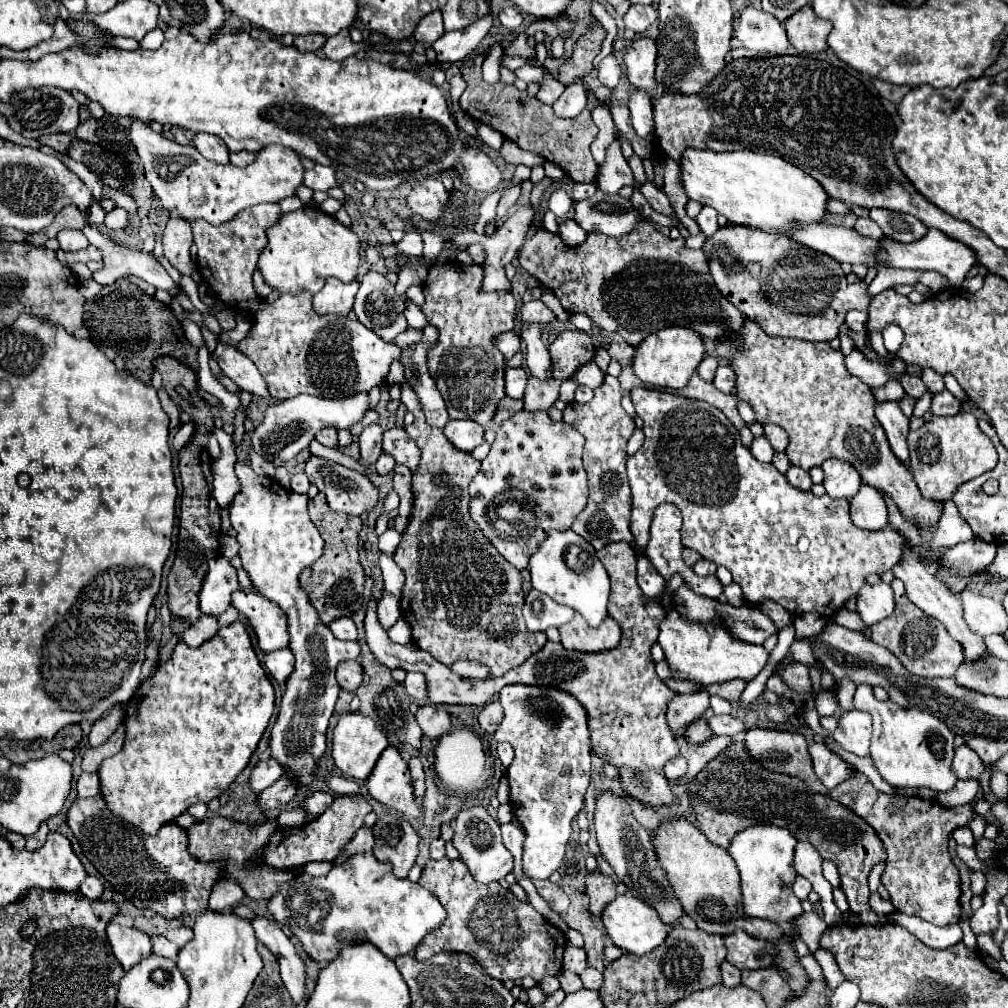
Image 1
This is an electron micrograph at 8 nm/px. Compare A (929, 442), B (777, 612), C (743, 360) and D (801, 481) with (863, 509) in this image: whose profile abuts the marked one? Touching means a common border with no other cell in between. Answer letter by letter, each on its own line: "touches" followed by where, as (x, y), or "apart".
A: apart
B: apart
C: touches (874, 486)
D: apart

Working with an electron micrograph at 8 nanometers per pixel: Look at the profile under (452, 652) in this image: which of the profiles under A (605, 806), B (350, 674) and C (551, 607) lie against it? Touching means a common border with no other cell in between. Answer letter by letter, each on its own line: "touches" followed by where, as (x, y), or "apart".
A: apart
B: apart
C: touches (524, 619)

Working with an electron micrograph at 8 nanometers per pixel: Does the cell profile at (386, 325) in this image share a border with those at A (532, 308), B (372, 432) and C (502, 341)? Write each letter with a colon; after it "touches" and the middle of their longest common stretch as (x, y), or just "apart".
A: apart
B: apart
C: apart

